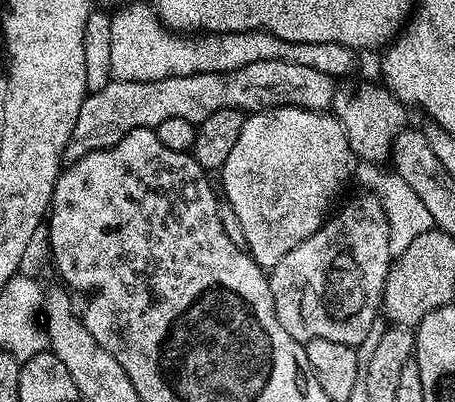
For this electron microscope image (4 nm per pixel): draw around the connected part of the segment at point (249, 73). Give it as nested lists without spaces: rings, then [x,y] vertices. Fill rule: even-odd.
[[[259,58],[242,68],[230,72],[192,72],[190,76],[168,76],[162,80],[131,82],[130,80],[110,80],[103,90],[90,92],[85,97],[75,122],[75,130],[65,147],[64,159],[72,162],[83,158],[88,152],[109,148],[118,144],[131,130],[136,128],[156,129],[166,118],[187,118],[187,122],[203,123],[215,110],[239,110],[246,114],[265,112],[268,108],[306,108],[312,112],[325,112],[333,103],[335,91],[334,77],[311,66],[297,64],[294,60],[280,58]]]

